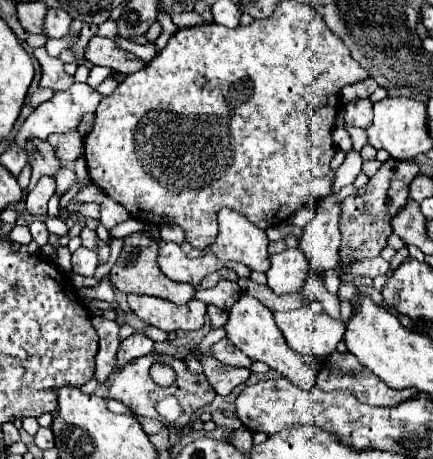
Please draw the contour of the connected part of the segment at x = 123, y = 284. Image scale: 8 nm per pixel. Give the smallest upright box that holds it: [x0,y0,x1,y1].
[109,233,195,305]

